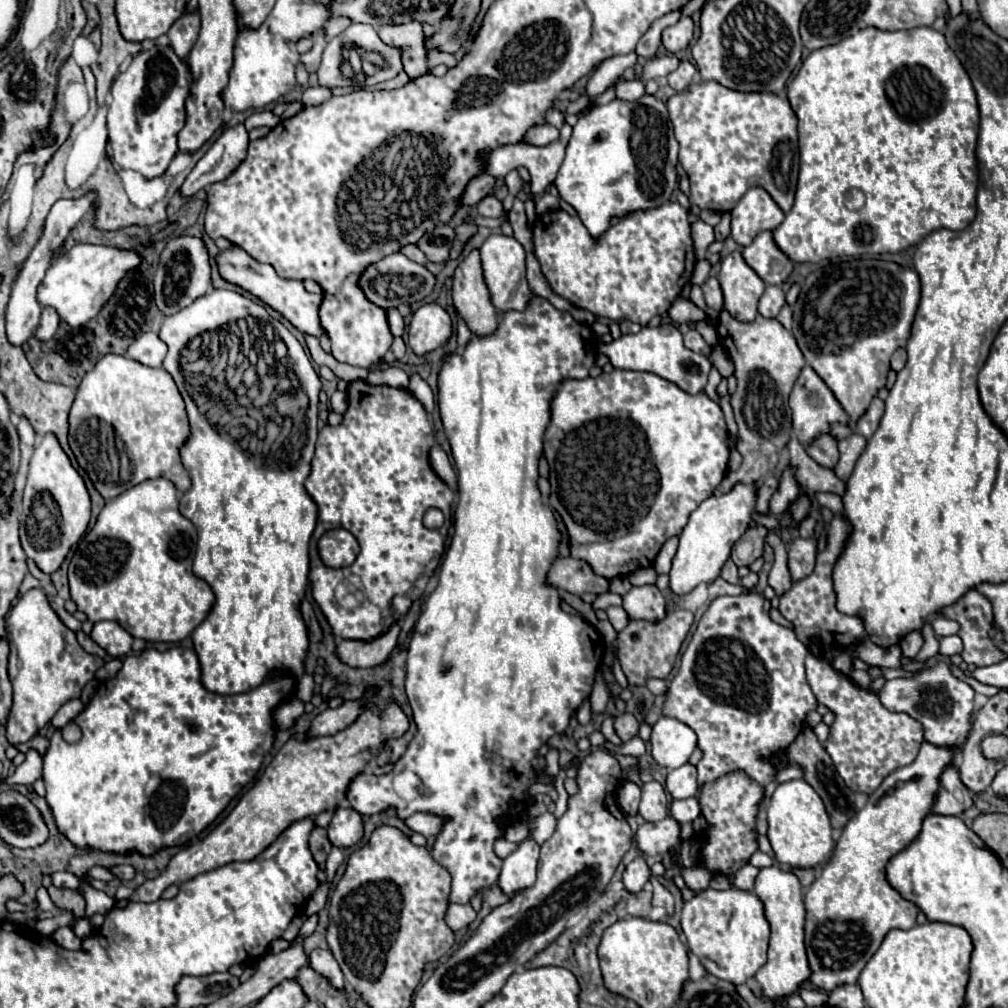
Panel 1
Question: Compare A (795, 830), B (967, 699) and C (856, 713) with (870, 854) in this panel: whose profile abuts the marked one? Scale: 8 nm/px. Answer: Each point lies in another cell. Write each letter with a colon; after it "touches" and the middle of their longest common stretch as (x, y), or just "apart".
A: touches (830, 854)
B: touches (941, 747)
C: touches (898, 768)

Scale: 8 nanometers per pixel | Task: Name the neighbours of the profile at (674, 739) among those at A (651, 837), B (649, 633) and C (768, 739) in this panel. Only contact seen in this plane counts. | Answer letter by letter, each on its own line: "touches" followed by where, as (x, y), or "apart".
A: apart
B: apart
C: touches (685, 724)

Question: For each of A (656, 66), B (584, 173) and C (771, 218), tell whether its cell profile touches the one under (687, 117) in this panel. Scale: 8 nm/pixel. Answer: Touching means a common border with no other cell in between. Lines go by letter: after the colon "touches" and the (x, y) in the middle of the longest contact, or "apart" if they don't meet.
A: apart
B: touches (673, 129)
C: touches (747, 190)

